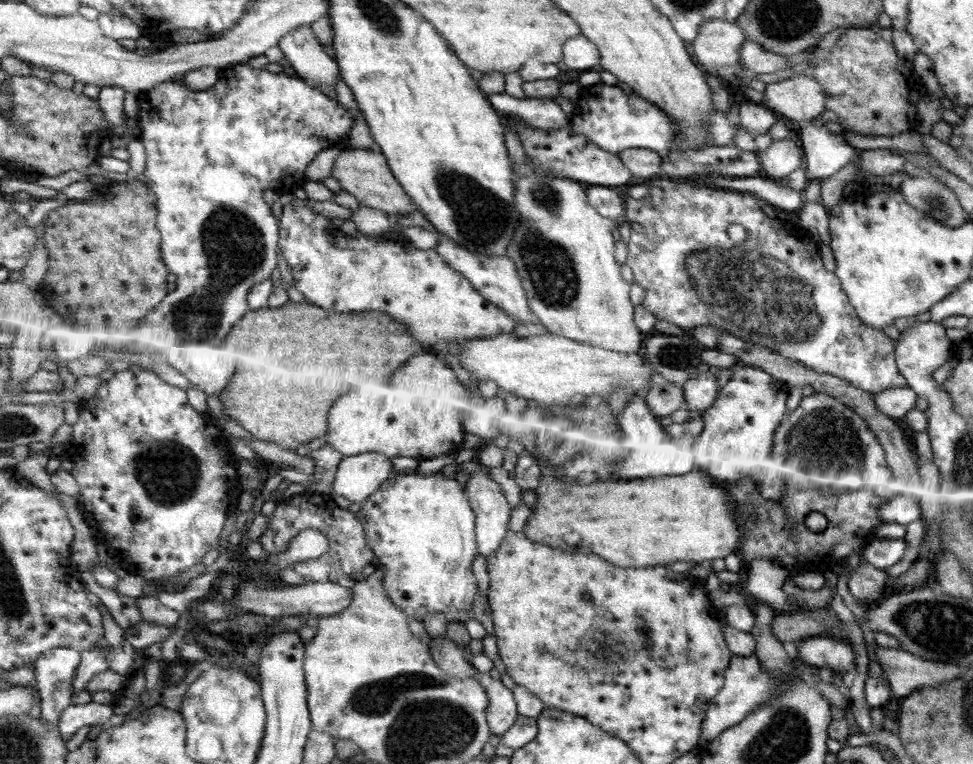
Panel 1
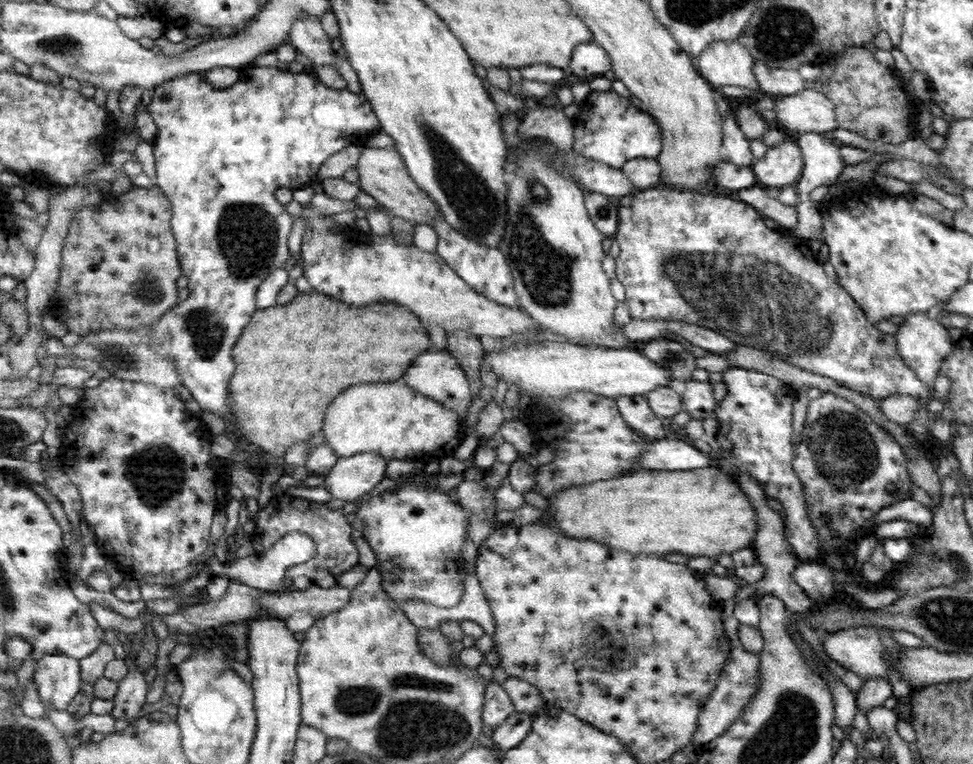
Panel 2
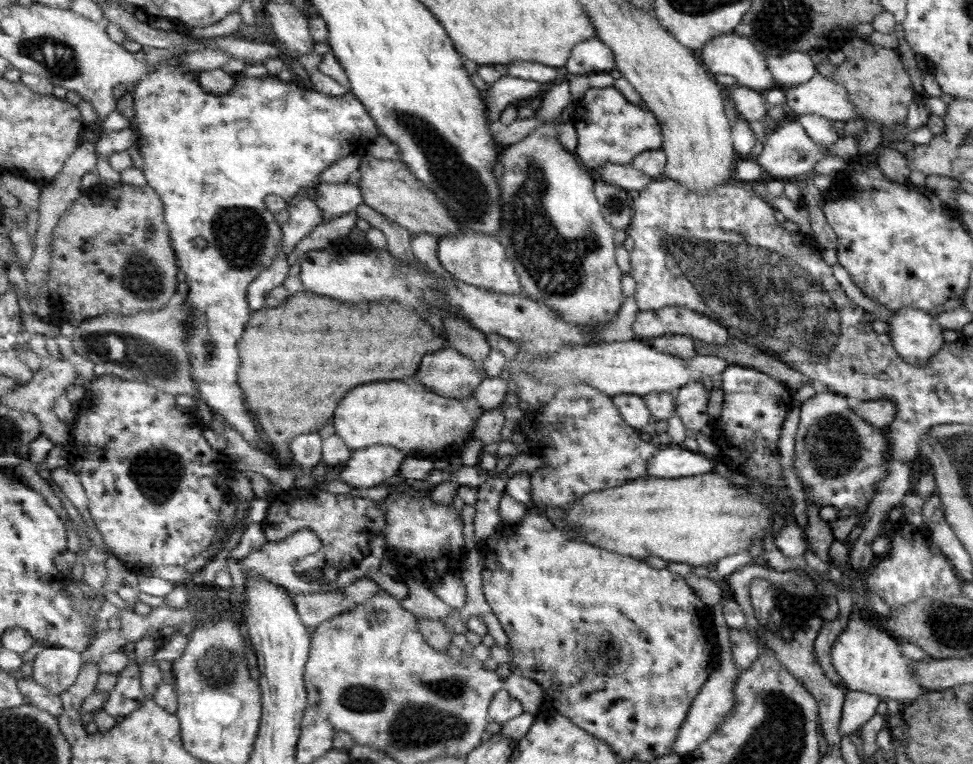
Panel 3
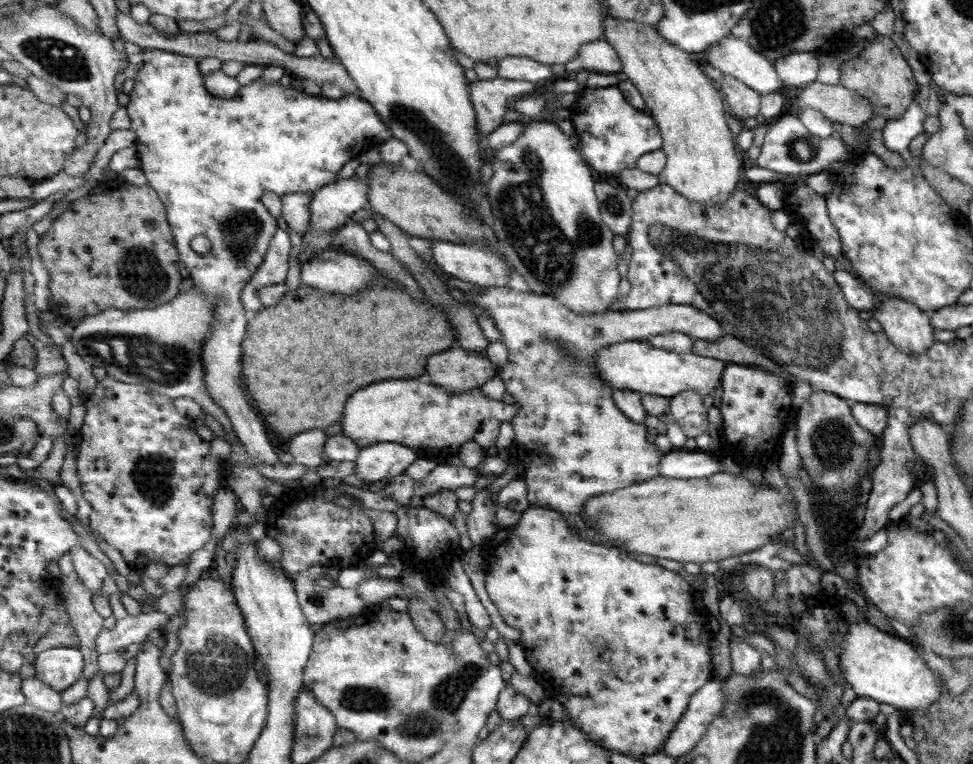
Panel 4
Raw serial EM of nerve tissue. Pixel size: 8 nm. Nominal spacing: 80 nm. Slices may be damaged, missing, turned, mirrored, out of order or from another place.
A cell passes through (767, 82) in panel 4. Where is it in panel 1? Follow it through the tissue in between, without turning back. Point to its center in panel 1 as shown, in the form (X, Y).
(717, 46)

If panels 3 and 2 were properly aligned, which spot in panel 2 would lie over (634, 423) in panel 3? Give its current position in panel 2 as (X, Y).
(635, 420)

